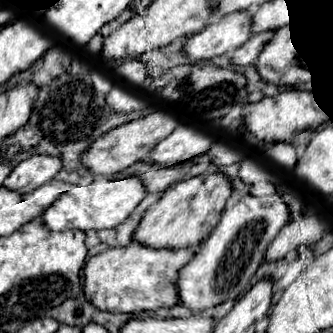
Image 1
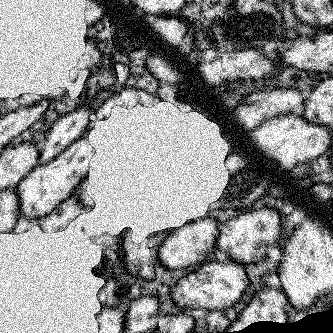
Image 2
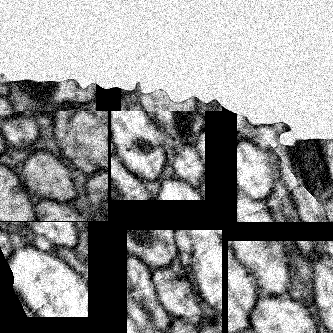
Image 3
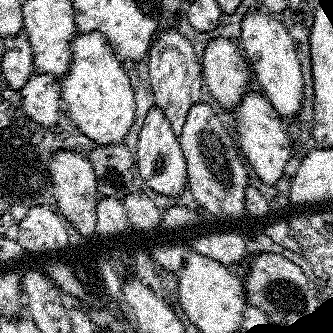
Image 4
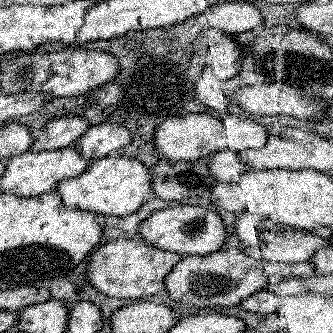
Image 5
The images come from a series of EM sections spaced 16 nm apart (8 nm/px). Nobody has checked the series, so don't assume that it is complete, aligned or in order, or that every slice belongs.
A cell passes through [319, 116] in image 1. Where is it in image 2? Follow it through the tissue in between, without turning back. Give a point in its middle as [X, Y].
[325, 53]

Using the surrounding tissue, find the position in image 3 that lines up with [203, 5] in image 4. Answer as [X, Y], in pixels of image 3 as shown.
[14, 126]

